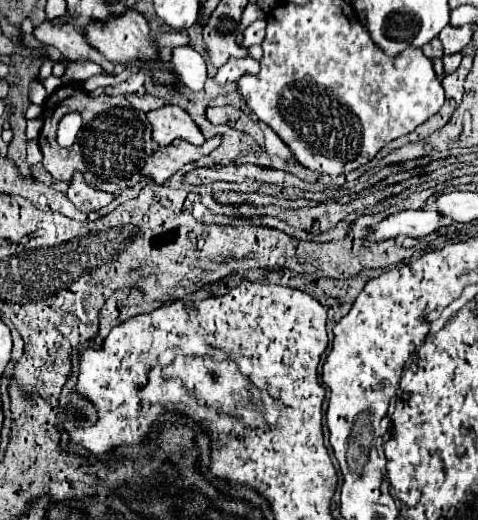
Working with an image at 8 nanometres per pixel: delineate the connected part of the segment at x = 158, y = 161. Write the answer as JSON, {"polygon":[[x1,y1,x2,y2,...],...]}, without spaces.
{"polygon":[[220,136,208,138,202,146,186,144,186,140,176,140,176,144,168,144,168,148,156,148,156,152,148,156,142,174,150,176,156,184,164,184,182,166,200,160,218,146,220,146]]}

